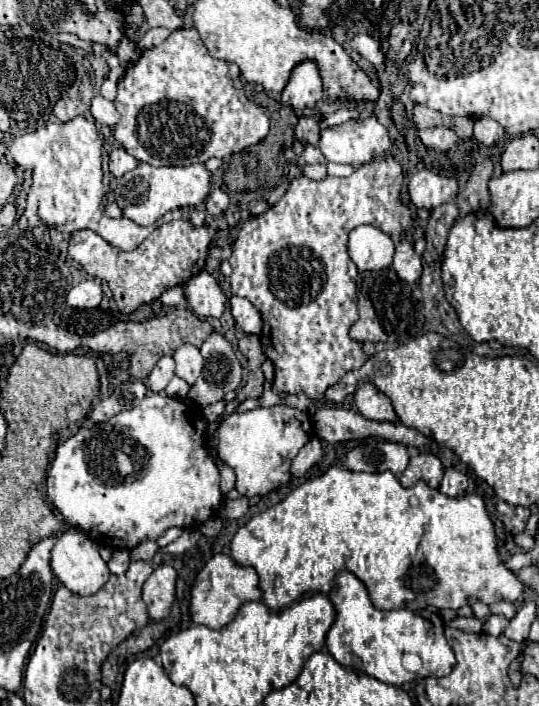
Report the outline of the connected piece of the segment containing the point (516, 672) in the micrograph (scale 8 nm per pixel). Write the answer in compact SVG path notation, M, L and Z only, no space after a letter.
M523 653L509 665L509 677L511 677L513 685L519 685L519 683L521 683L521 677L523 677L523 673L521 673L521 663L523 663Z

